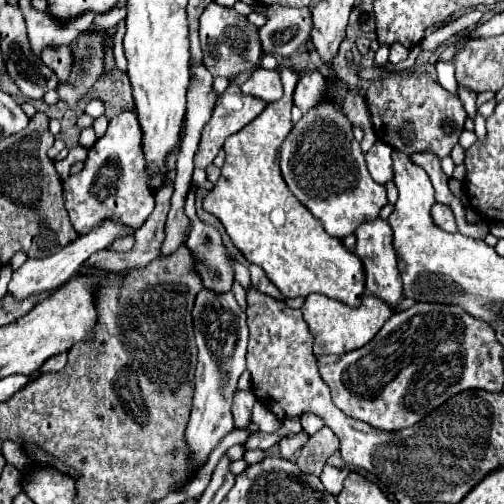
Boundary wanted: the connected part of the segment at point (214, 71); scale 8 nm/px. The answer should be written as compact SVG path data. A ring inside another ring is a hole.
M211 3L201 19L199 19L199 37L201 37L201 47L203 47L203 65L211 71L211 75L221 75L221 77L235 77L243 71L251 71L261 55L261 41L257 27L247 21L247 17L235 13L233 9L221 7L217 3Z

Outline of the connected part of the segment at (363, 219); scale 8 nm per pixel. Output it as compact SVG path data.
M331 91L327 95L327 103L321 103L319 107L315 107L307 115L303 115L301 121L289 133L289 139L283 143L281 155L279 155L279 159L281 159L281 173L283 173L283 179L285 179L287 187L291 189L291 193L317 219L321 219L325 231L329 235L337 237L337 239L353 235L359 225L363 225L363 223L367 223L371 219L377 219L381 207L387 203L385 187L371 179L371 175L369 175L369 171L365 167L363 151L361 151L359 143L353 139L351 125L347 123L347 119L343 119L343 113L339 113L337 99L341 95L343 95L341 91Z

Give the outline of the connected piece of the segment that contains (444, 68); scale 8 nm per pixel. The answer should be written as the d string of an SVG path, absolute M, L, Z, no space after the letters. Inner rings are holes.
M437 61L435 67L437 67L439 83L441 83L451 95L457 95L459 85L457 85L457 81L455 81L455 69L453 69L453 65L447 63L447 61Z

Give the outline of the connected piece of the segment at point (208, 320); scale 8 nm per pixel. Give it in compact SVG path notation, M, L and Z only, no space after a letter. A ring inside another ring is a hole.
M201 289L197 293L191 315L193 315L193 331L197 339L199 359L195 369L193 409L191 409L191 419L185 431L185 445L189 453L187 473L185 473L185 479L171 489L173 493L183 491L191 483L195 473L209 459L209 453L221 443L225 435L229 435L235 429L231 401L237 391L237 379L245 371L245 353L247 353L247 341L249 341L247 315L231 291L217 293L211 289Z

